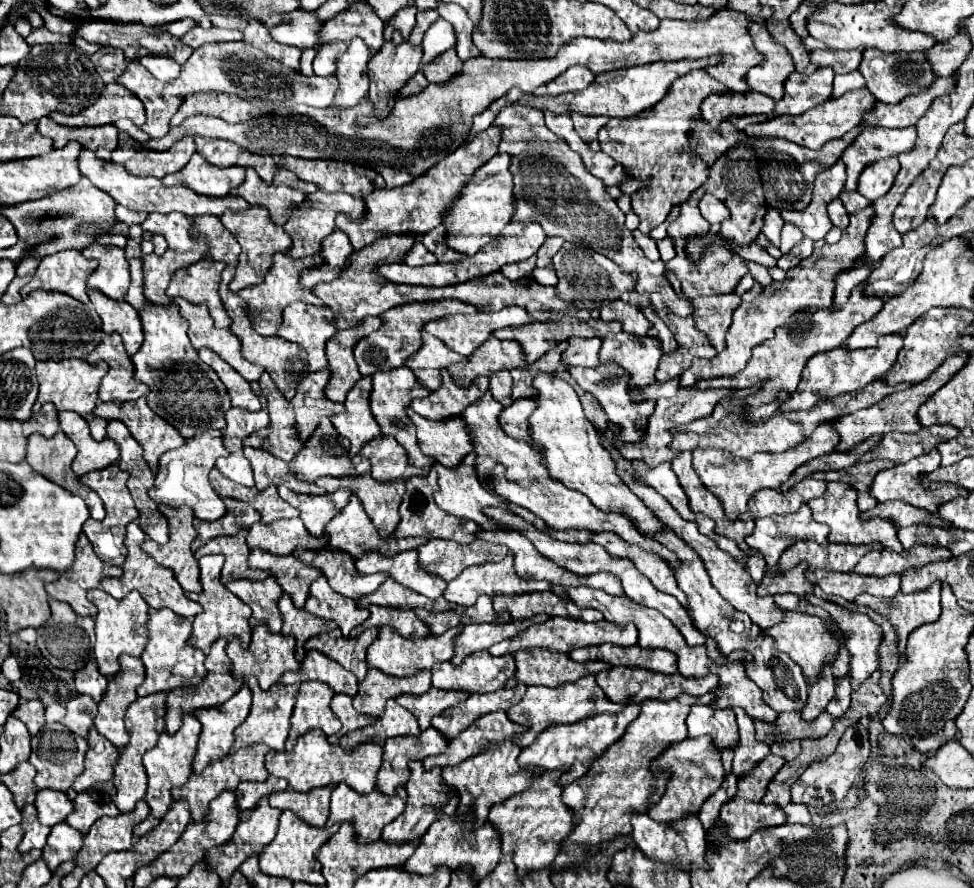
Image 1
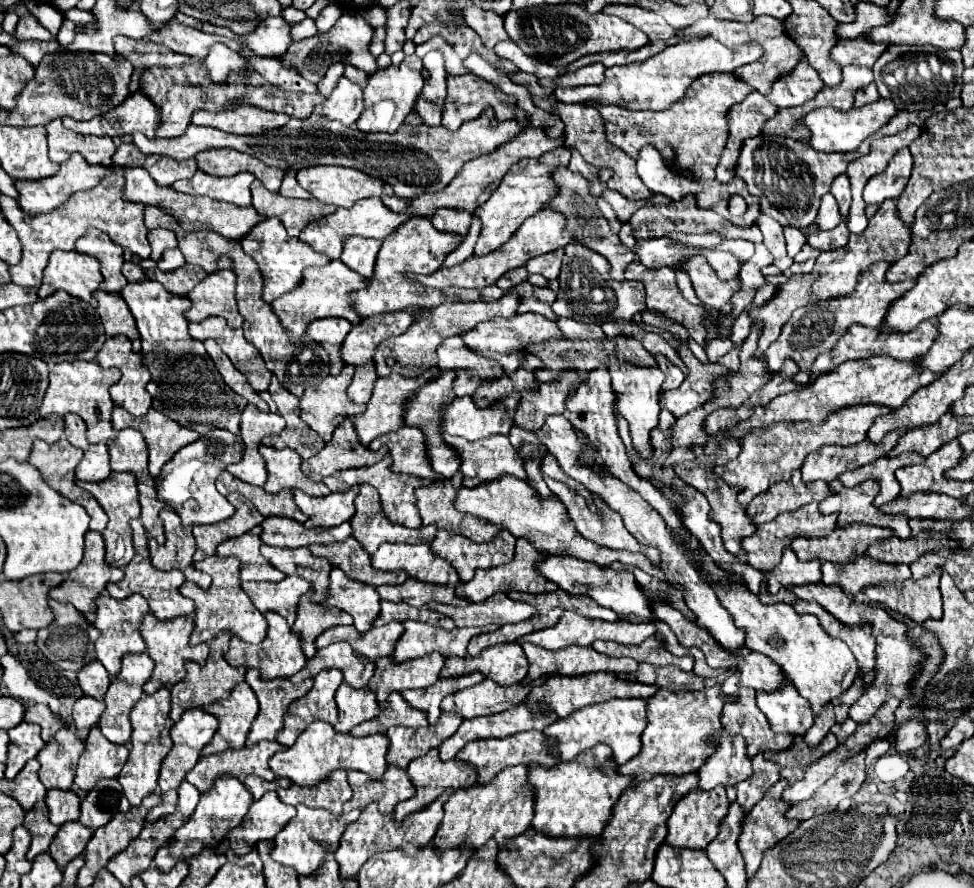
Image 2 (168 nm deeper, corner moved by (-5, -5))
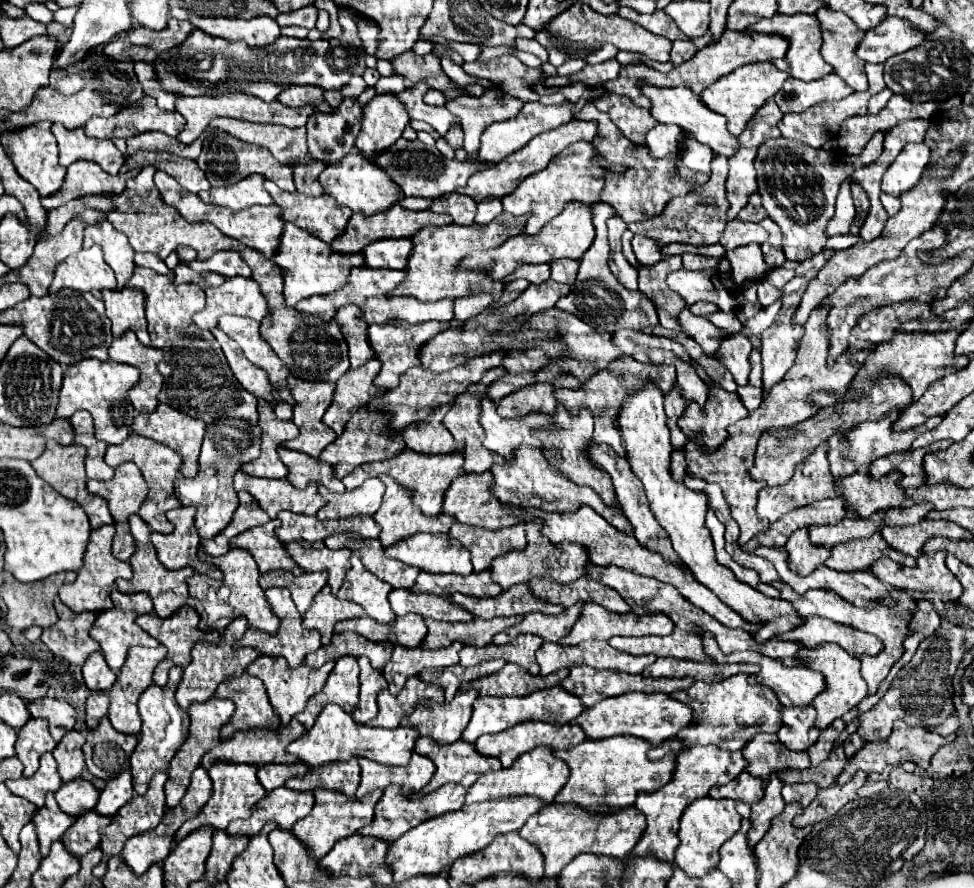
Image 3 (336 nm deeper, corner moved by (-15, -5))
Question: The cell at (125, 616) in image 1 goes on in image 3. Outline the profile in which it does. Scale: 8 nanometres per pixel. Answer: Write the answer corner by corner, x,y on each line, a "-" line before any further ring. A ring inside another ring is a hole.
115,590
111,594
111,600
113,600
113,608
109,610
103,610
93,628
91,628
91,636
95,636
95,640
101,644
101,652
107,660
107,664
117,672
123,668
125,660
127,660
127,652
129,648
133,646
151,646
155,648
159,642
155,638
151,638
147,632
141,630
141,626
135,622
137,616
141,614
153,614
153,604
151,604
151,598
145,594
145,592
139,592
139,594
121,594
119,590

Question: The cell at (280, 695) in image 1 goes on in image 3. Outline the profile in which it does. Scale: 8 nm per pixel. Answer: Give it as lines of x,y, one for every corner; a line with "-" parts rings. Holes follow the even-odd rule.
259,656
259,658
247,668
247,672
249,672
251,676
257,676
257,678
265,684
267,694
269,694
269,700
271,700
271,706
273,706
275,714
281,718
281,728
285,728
295,714
299,714
299,712
305,710
307,700
325,686
325,680
327,680
329,672
333,670
333,666
335,666
335,662
327,662
327,664
323,664
321,668
309,668
309,666
305,666
305,664
301,664
299,668
289,668
283,658

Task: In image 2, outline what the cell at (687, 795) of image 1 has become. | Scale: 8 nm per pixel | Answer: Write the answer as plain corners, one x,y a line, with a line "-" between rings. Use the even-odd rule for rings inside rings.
715,788
713,792
703,792
703,790
689,792
685,798
677,802
677,806
673,808
673,814
667,820
667,828
669,828
667,844
675,848
705,850
713,840
713,836
717,836
719,824
727,816
727,808
729,808
729,802
727,802
726,788

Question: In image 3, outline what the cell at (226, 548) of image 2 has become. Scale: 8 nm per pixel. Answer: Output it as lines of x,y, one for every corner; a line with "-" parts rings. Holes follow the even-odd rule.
271,520
263,526
249,528
247,532
231,538
229,546
251,552
261,574
265,574
269,570
285,570
285,572
299,576
303,570
291,560
291,556
283,548
283,544
277,540
277,536
275,536
277,526
279,526
279,520

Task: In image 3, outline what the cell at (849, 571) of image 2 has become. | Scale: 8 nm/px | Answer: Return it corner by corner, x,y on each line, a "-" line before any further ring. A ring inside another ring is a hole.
875,532
871,538
859,538
845,544
837,544
831,550
831,556
825,562
825,566
837,572
863,572
869,570
871,564
875,564
875,560
879,558
891,558
909,568
917,564
915,558
889,548
887,542
881,538
881,534

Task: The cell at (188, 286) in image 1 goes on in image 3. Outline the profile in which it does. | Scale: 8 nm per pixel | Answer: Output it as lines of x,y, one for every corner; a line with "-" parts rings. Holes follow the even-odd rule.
243,276
227,278
221,286
207,288
205,294
207,294
205,310
193,316
199,328
213,330
221,314
245,316
257,322
261,322
261,318
267,314
267,302
259,292
257,282
251,278

